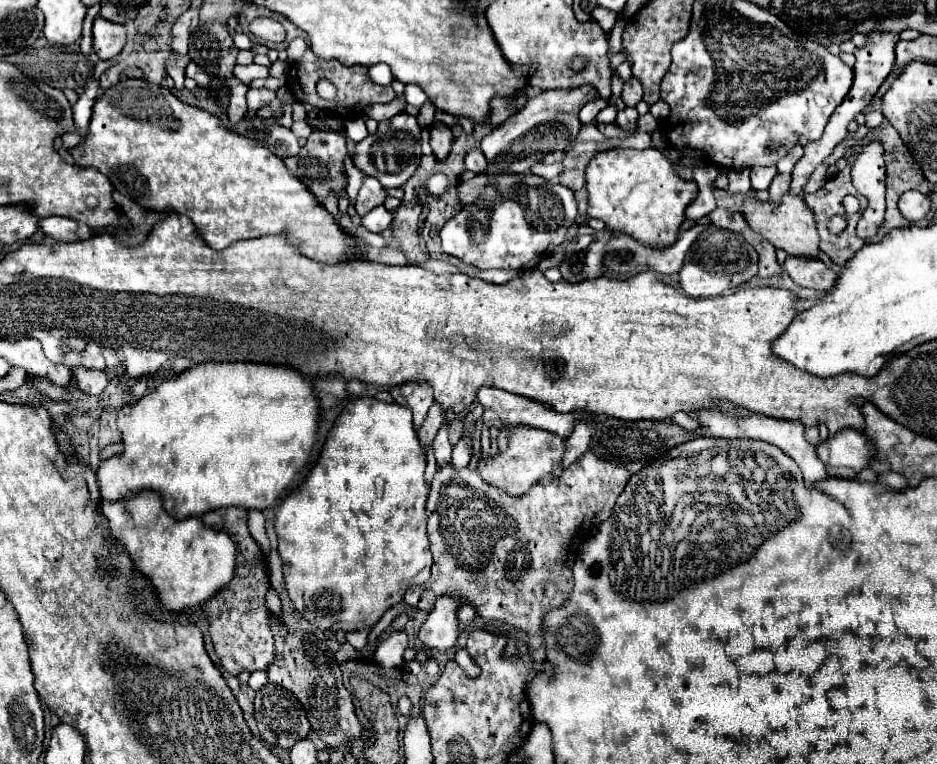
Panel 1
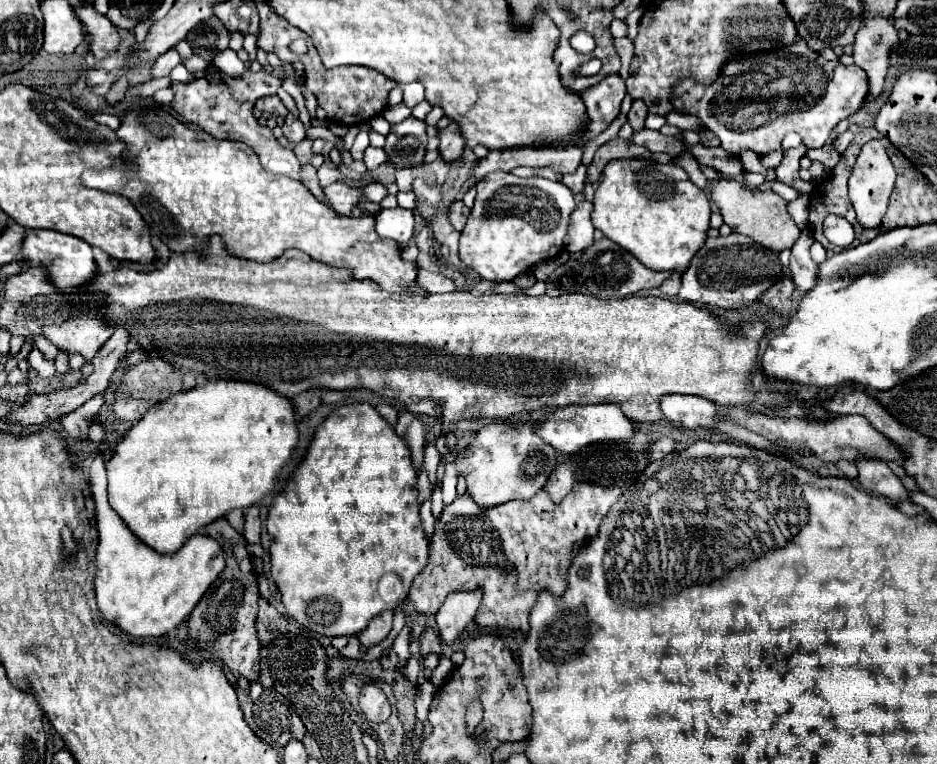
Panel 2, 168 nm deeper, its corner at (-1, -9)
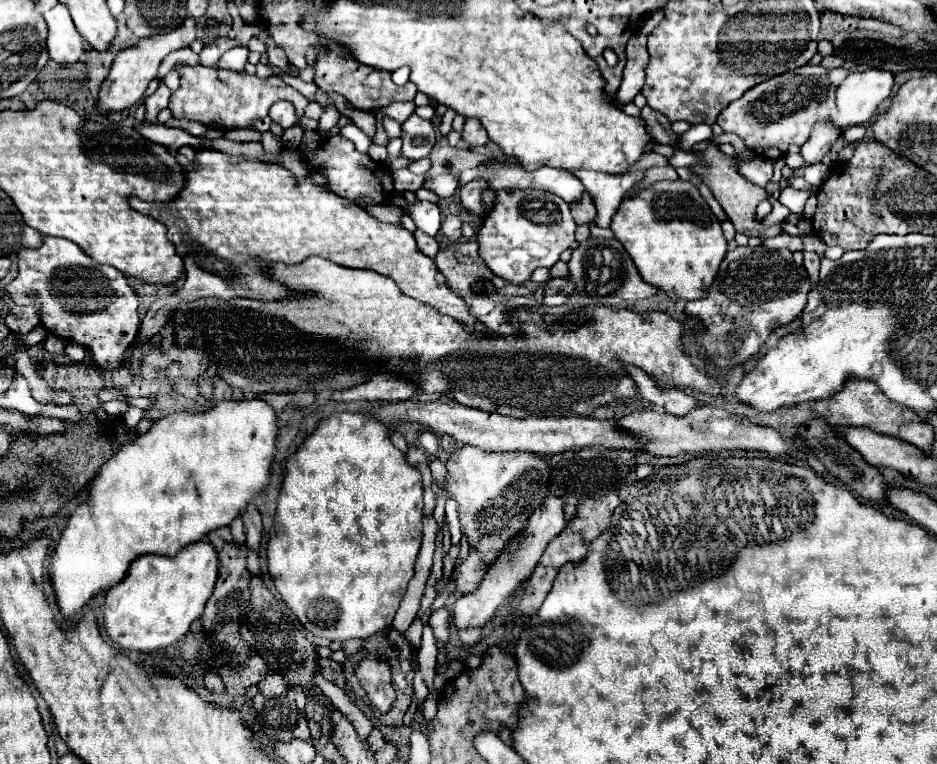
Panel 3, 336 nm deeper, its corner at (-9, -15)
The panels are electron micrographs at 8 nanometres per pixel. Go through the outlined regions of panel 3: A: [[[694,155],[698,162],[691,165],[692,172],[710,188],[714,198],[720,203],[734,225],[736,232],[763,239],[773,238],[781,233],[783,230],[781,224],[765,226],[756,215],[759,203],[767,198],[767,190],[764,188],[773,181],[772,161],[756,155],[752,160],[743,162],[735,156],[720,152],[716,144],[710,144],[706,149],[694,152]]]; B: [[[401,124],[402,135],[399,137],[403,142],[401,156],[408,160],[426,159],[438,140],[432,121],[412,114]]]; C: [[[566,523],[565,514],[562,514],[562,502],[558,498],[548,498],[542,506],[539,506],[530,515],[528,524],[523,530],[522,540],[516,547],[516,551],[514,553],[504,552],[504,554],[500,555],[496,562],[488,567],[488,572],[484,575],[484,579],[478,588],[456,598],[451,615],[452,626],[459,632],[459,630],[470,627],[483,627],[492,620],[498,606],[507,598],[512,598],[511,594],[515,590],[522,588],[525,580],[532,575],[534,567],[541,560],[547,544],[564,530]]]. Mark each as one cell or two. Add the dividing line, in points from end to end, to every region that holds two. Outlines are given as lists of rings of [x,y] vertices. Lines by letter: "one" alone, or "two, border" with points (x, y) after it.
A: two, border (737, 159), (738, 170), (756, 185), (763, 188)
B: one
C: one

